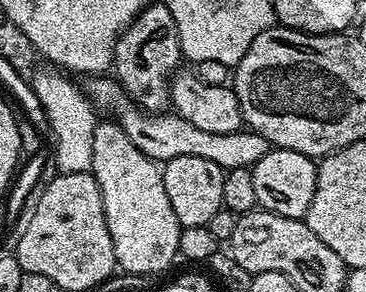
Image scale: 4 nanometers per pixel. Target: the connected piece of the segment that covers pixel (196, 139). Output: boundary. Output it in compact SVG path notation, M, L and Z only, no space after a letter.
M111 77L88 78L85 83L85 90L91 104L100 112L112 111L115 114L112 115L114 122L118 123L119 128L125 133L125 137L129 137L129 141L133 141L133 145L137 145L137 149L141 149L141 153L145 153L156 161L166 161L173 157L205 157L205 161L213 161L213 165L221 165L224 172L229 172L242 167L254 167L257 161L261 161L261 157L265 157L265 153L269 149L265 137L261 137L257 132L250 129L240 129L233 133L208 133L206 129L197 129L197 125L193 125L188 119L183 119L177 114L145 111L135 104L123 92L123 86Z

